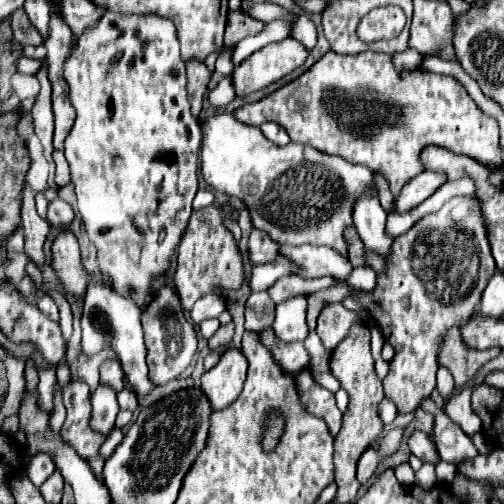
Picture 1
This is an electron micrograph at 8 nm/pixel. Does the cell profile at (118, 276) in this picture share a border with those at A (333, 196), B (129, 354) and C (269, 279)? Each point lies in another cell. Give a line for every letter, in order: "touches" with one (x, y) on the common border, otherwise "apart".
A: touches (200, 142)
B: touches (126, 297)
C: apart

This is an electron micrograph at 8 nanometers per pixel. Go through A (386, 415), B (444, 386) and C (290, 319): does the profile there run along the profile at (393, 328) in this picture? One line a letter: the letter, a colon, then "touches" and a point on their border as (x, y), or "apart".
A: touches (392, 403)
B: touches (435, 376)
C: touches (306, 314)

